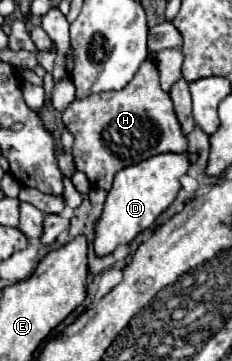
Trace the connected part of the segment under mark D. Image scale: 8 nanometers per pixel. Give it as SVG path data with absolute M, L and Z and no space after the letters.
M164 153L156 155L152 159L146 159L138 165L126 167L114 175L114 185L106 195L102 215L96 223L94 231L94 255L104 257L116 251L118 245L128 245L132 239L154 225L158 215L166 211L172 201L176 199L180 191L180 177L188 171L190 163L196 161L196 155L176 155L176 153Z

